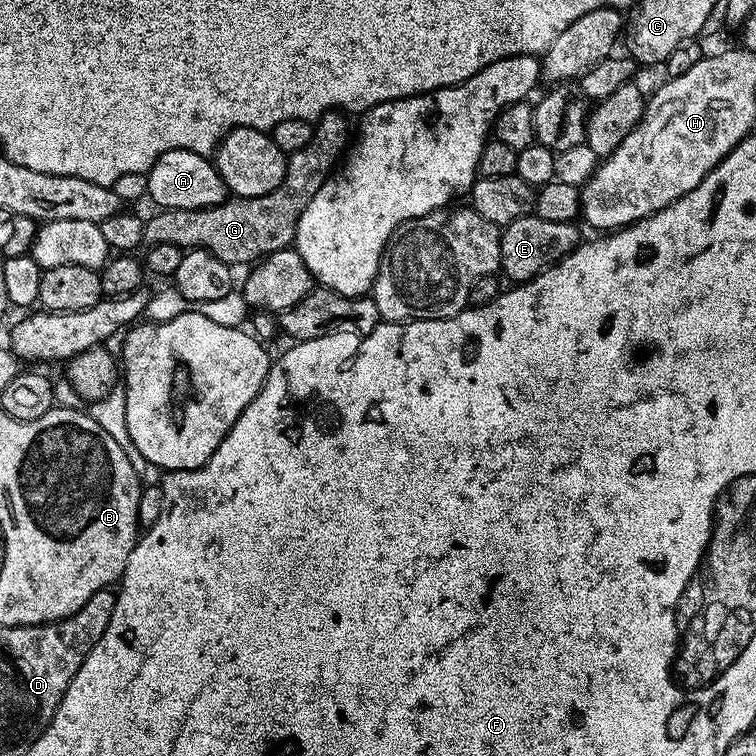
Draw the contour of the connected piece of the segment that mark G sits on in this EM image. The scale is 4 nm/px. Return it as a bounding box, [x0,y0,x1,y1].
[144,110,350,266]

